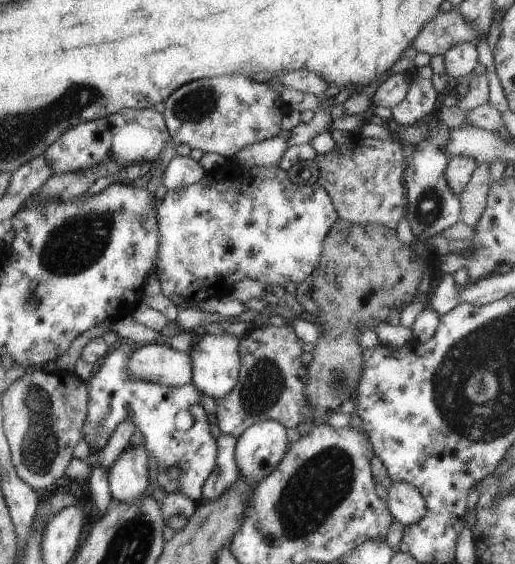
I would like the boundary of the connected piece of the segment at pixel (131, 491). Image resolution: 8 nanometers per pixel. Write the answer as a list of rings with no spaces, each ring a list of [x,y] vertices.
[[[130,445],[129,449],[123,452],[117,463],[108,471],[109,491],[116,502],[122,500],[128,504],[134,504],[141,499],[141,496],[147,495],[147,490],[151,489],[148,460],[143,445],[136,448]]]

